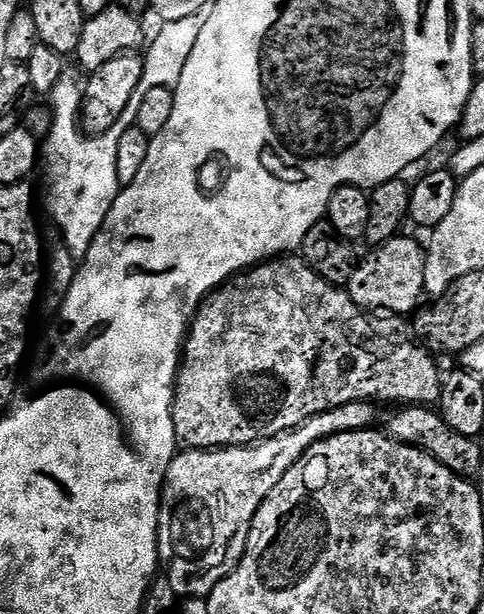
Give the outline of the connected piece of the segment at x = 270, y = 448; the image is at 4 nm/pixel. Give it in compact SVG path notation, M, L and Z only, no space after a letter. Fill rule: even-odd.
M369 400L350 402L334 410L323 411L322 414L307 416L304 422L294 429L275 435L272 439L263 439L261 443L254 443L250 447L218 447L211 451L184 449L172 458L168 471L172 475L214 475L214 491L222 491L222 499L218 503L230 503L230 529L238 531L234 537L234 547L230 551L230 561L238 564L244 556L254 517L262 501L266 501L266 497L276 488L278 481L282 481L286 472L315 443L334 435L353 433L352 431L374 424L375 407L377 406ZM232 509L236 527L232 527Z

